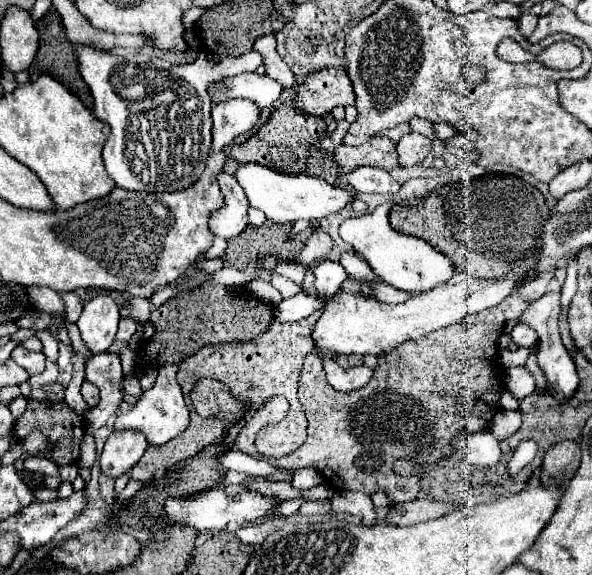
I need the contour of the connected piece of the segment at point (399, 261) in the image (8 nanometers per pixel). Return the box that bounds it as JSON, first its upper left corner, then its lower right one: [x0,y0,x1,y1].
[339,203,455,293]

